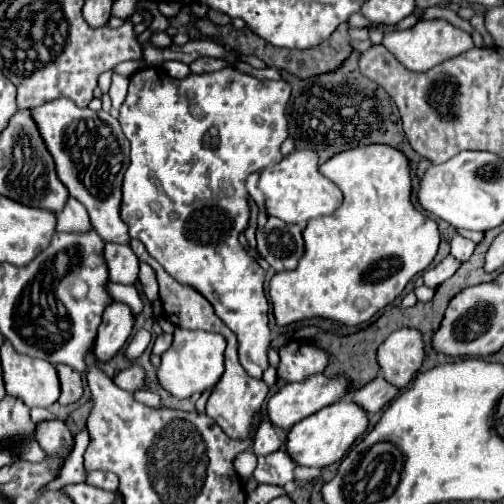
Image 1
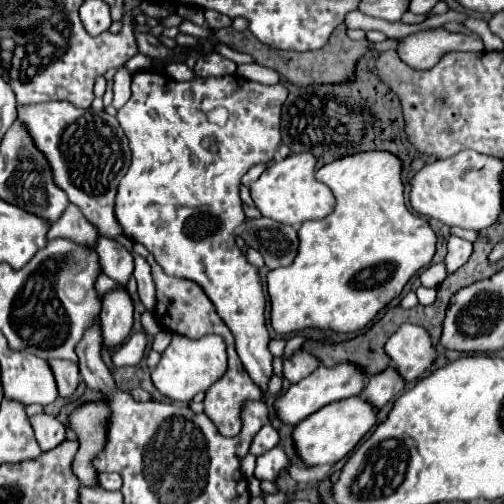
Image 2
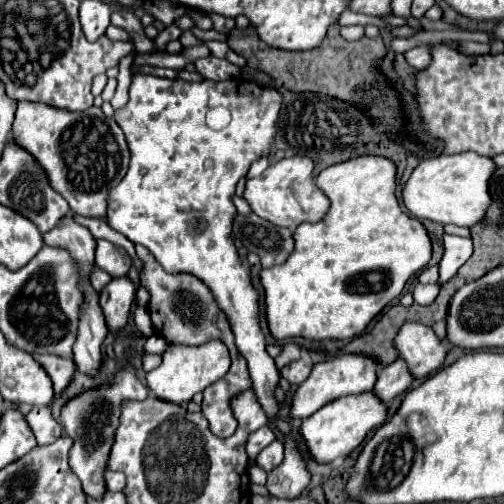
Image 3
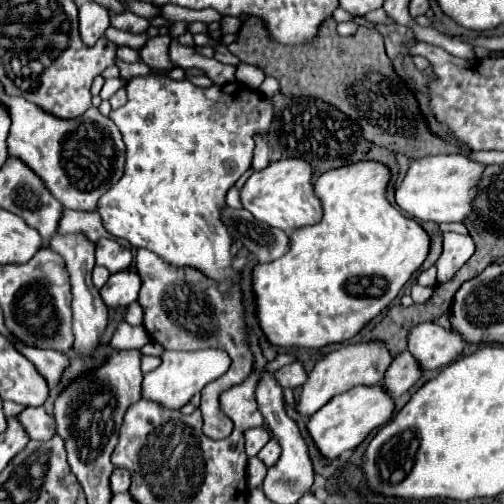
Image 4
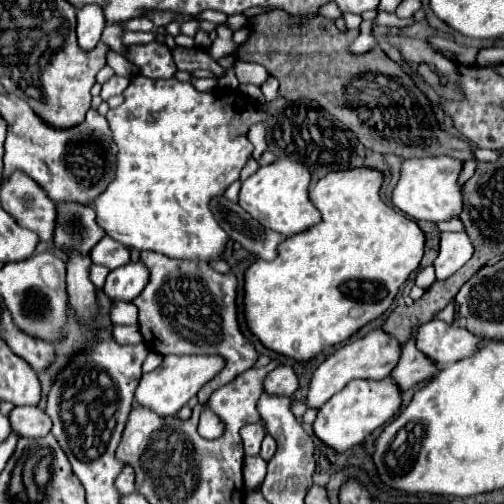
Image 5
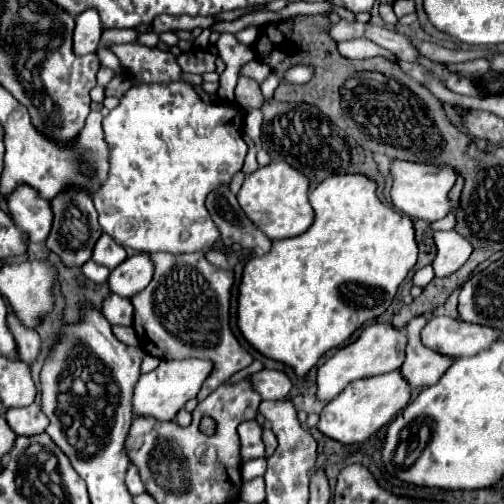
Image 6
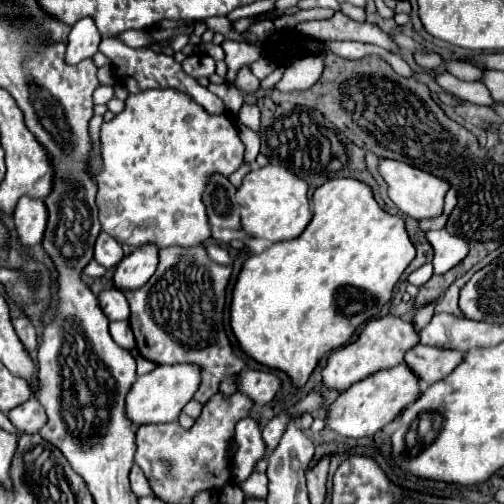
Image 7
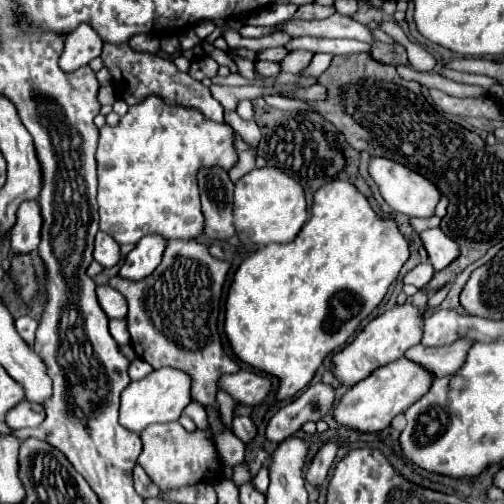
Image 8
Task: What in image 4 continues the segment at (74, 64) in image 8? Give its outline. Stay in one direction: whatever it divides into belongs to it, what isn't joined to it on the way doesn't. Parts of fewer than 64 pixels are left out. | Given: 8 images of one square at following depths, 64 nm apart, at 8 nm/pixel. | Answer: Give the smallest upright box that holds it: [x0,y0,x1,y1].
[80,2,110,44]

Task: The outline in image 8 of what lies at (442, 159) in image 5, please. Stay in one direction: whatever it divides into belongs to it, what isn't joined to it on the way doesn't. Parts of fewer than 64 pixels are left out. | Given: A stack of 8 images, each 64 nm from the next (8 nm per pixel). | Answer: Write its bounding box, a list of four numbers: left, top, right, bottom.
[368,158,440,218]

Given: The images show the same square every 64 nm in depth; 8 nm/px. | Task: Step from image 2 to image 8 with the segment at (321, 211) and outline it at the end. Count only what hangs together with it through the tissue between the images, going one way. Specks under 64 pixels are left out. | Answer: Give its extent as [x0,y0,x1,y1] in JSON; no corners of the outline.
[234,168,308,244]

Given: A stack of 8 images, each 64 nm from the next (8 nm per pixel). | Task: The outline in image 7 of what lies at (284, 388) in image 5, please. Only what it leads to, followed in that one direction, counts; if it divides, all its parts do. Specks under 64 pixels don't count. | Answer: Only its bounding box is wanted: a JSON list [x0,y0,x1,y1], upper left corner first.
[236,370,280,404]

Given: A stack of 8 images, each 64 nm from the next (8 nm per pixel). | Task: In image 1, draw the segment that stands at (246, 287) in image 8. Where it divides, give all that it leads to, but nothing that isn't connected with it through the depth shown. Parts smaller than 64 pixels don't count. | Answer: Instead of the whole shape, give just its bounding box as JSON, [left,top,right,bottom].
[270,144,440,326]

